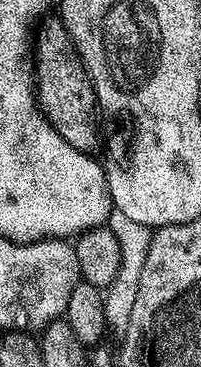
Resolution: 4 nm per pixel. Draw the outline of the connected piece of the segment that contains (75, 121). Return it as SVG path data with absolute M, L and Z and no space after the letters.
M45 20L34 37L34 68L36 99L49 123L68 140L79 146L92 137L92 112L97 112L96 92L88 80L88 68L76 54L76 44L70 39L63 21Z

